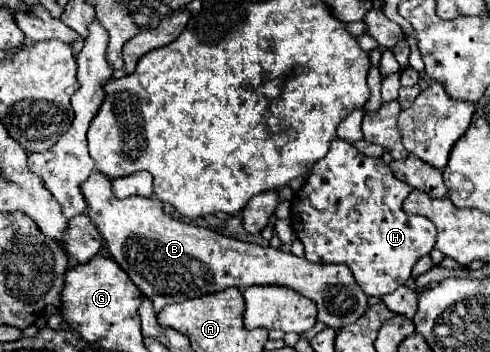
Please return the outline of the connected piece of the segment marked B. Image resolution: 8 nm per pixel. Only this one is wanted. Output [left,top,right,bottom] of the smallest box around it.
[82,171,368,329]

